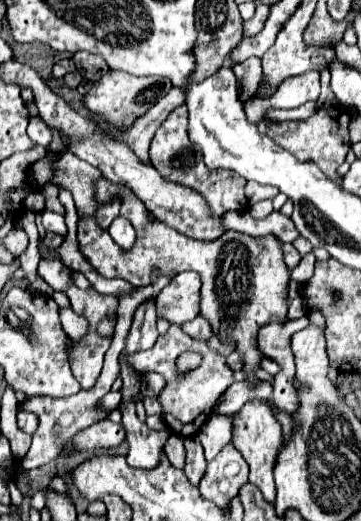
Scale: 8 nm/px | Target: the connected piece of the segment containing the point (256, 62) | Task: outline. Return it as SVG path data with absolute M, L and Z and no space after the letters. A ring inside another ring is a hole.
M250 57L240 65L232 65L232 69L236 73L236 79L238 79L240 87L242 87L242 91L238 93L238 99L242 99L242 103L246 103L250 99L250 95L256 91L258 81L262 77L260 59L258 57Z

